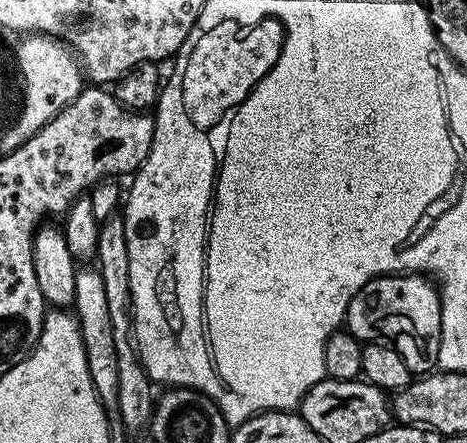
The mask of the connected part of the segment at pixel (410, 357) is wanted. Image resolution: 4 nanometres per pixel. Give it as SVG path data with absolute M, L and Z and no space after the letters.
M395 273L385 277L373 277L350 300L346 312L345 328L355 339L363 343L381 343L391 349L408 363L411 374L425 375L435 372L438 352L442 342L442 298L440 289L429 276L420 273Z

